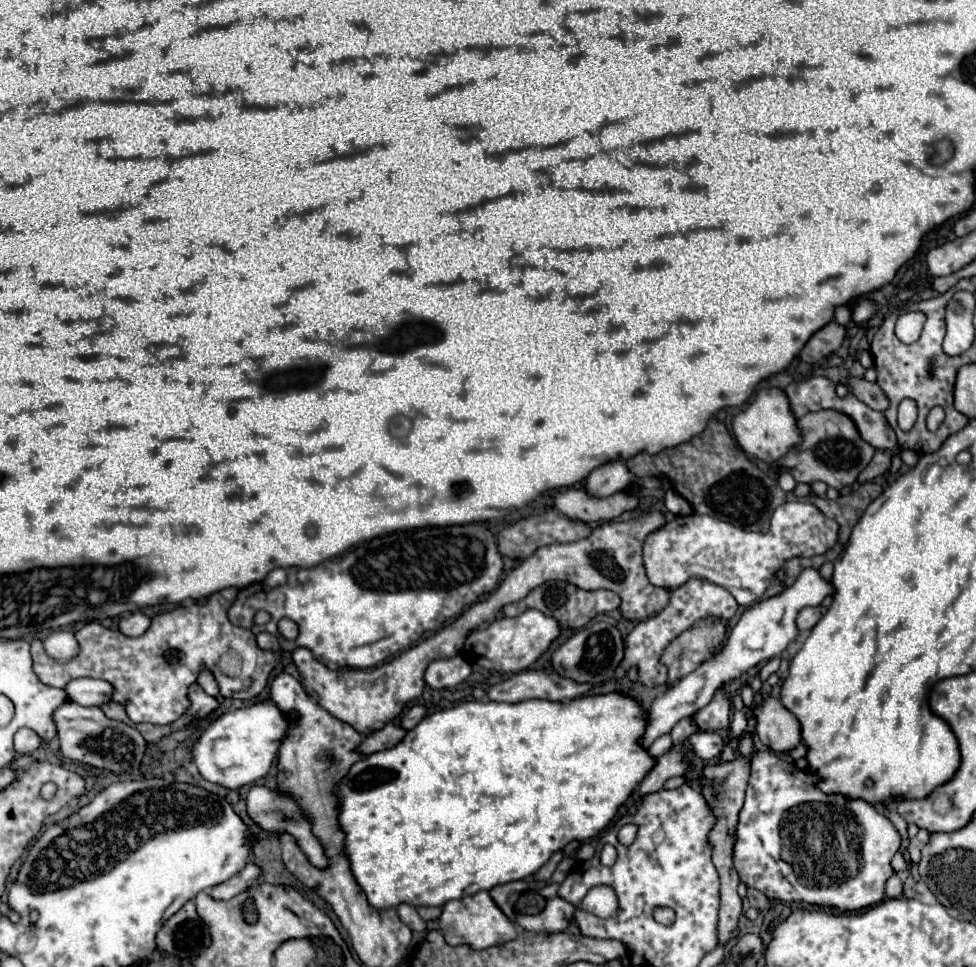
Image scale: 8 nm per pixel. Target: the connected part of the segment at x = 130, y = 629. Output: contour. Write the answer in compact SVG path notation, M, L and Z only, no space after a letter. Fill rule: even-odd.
M131 612L127 616L121 618L119 622L119 630L125 634L125 636L141 636L151 624L151 618L145 616L143 612Z

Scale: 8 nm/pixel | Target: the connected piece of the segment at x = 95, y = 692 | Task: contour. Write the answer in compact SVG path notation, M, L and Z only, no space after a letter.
M77 678L65 686L65 692L71 702L77 702L81 706L101 706L111 700L113 686L105 680Z

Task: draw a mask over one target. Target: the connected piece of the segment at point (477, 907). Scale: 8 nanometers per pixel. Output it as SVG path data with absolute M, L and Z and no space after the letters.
M477 892L473 896L463 896L461 900L451 900L443 906L443 914L439 918L439 928L449 946L469 946L471 950L485 950L491 946L499 946L503 942L519 938L513 922L493 904L489 892Z

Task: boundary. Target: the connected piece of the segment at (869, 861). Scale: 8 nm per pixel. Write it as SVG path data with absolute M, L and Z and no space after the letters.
M759 750L753 754L751 778L747 784L745 804L739 810L739 822L735 826L735 844L733 844L733 866L739 874L741 882L747 884L749 888L759 890L761 894L765 894L771 900L783 900L783 902L807 902L807 904L817 904L817 906L827 906L827 908L831 906L831 908L839 908L839 910L861 910L861 908L869 908L873 904L879 904L885 896L887 878L895 874L891 868L891 858L901 846L901 836L899 836L897 828L873 804L869 804L861 798L847 798L845 794L825 794L817 788L817 782L819 782L817 774L813 774L809 770L795 768L793 762L779 758L771 750Z

